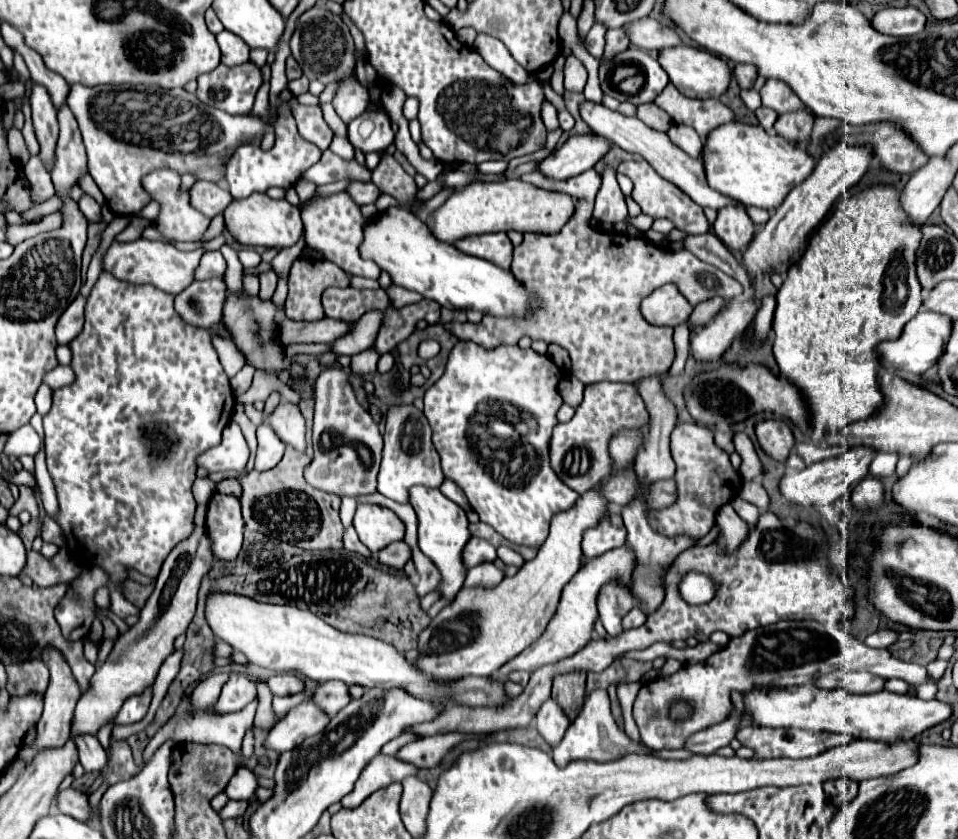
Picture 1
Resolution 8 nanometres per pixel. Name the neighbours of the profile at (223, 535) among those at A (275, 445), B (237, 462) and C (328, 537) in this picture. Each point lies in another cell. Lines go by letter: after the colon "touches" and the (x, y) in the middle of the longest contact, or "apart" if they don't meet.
A: apart
B: apart
C: touches (241, 513)

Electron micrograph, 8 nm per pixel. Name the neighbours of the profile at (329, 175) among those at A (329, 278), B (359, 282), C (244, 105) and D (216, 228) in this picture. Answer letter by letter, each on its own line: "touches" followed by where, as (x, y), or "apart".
A: apart
B: apart
C: apart
D: apart

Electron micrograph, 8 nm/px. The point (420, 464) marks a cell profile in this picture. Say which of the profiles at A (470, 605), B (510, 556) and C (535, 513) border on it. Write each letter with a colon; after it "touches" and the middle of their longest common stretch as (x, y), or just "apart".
A: apart
B: apart
C: touches (433, 444)

